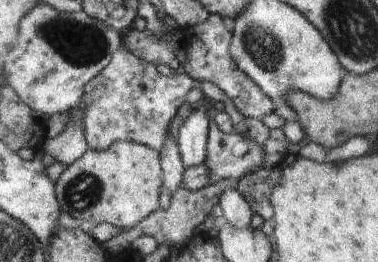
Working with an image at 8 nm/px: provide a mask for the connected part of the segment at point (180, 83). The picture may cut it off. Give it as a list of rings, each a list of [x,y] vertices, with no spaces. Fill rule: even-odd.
[[[123,45],[118,47],[112,53],[110,63],[86,83],[77,107],[62,115],[51,115],[43,123],[47,138],[60,135],[70,121],[70,115],[82,107],[84,115],[80,115],[80,121],[86,145],[90,149],[100,151],[108,149],[114,142],[134,142],[160,152],[160,147],[169,135],[170,122],[175,115],[183,112],[184,99],[195,87],[195,79],[183,70],[163,76],[156,67],[138,59]]]

